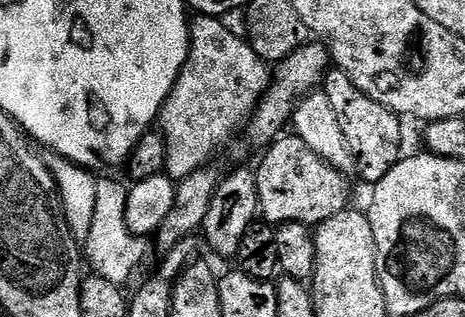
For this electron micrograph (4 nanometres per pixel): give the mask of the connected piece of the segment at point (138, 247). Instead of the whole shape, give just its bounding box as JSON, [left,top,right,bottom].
[84,180,147,286]

